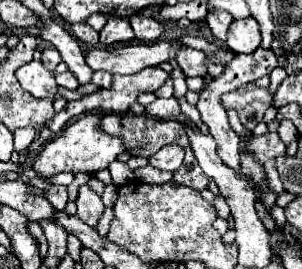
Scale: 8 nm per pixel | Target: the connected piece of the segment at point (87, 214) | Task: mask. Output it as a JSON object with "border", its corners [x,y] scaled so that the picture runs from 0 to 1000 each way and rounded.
{"border":[[[272,688],[265,710],[258,710],[258,740],[252,740],[252,762],[258,762],[258,807],[298,836],[298,844],[325,844],[325,822],[344,792],[344,762],[338,762],[338,740],[325,717],[311,717],[291,688]]]}

